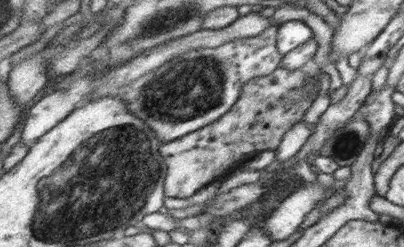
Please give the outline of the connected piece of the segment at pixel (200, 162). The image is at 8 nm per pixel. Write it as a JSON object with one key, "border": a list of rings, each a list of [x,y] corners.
{"border":[[[280,66],[272,75],[248,82],[242,89],[242,100],[238,100],[238,104],[234,104],[234,108],[222,118],[161,146],[160,155],[166,158],[168,164],[166,195],[170,198],[190,198],[257,153],[275,151],[286,133],[304,120],[307,110],[316,100],[314,95],[307,93],[309,78],[311,76],[301,69],[293,71]]]}

